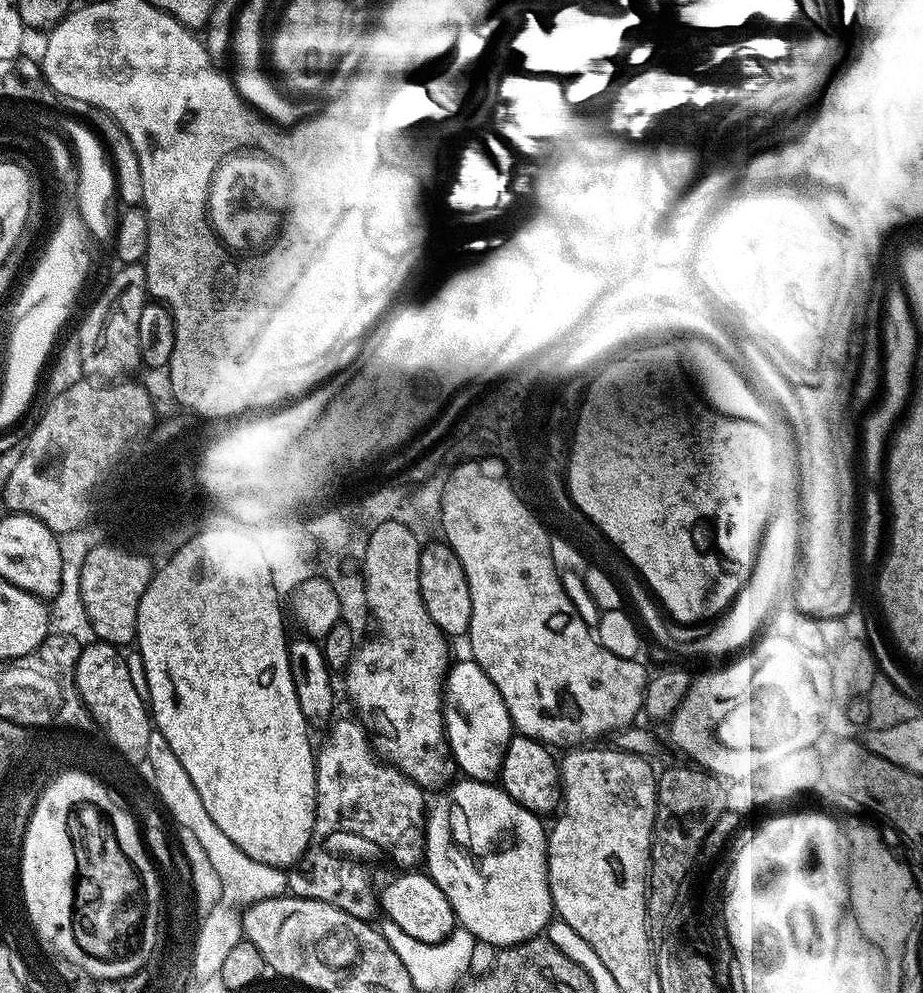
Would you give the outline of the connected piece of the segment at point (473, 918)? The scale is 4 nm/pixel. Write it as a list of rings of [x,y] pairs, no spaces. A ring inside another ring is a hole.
[[[467,778],[461,779],[461,781],[460,785],[458,785],[459,783],[455,785],[455,788],[457,788],[452,794],[452,800],[456,803],[456,809],[453,810],[452,817],[448,820],[452,832],[444,832],[441,836],[432,831],[427,833],[427,875],[432,877],[432,880],[438,886],[438,890],[442,892],[446,902],[452,907],[452,913],[456,916],[459,927],[464,928],[471,936],[475,936],[479,943],[494,944],[497,949],[502,949],[511,948],[512,945],[520,944],[524,940],[539,937],[548,928],[554,916],[552,891],[548,885],[548,837],[546,827],[544,828],[543,822],[540,821],[543,819],[537,813],[526,810],[521,804],[514,802],[514,798],[507,796],[503,787],[497,786],[495,783],[480,783]]]

